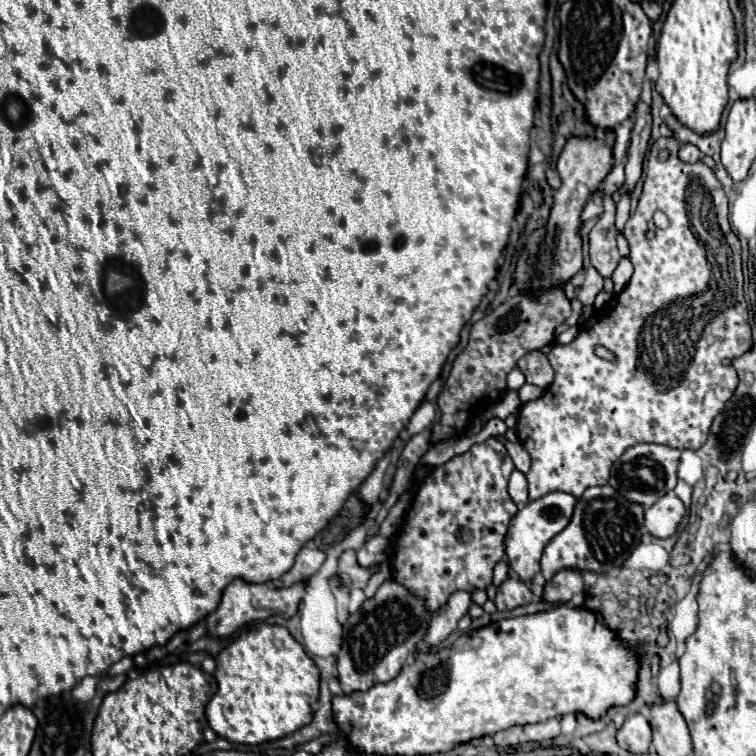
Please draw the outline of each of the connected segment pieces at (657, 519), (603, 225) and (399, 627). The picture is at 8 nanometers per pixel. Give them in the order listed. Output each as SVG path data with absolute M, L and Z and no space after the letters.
M668 492L656 504L646 508L644 528L656 538L670 538L676 534L678 524L682 522L684 516L686 516L686 508L682 500L674 492Z
M604 186L604 214L598 218L596 226L590 230L590 262L604 276L612 276L614 268L620 262L620 254L616 248L616 204L612 200L614 186Z
M386 580L372 600L366 600L360 612L352 614L344 624L344 644L338 654L338 680L344 694L356 690L368 690L376 682L392 680L408 654L412 654L418 642L424 638L430 614L424 608L424 600L410 594L394 580Z

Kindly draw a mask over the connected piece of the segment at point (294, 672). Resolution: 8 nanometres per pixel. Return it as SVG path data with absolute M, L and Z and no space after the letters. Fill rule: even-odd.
M252 626L242 630L230 646L226 646L216 658L216 682L218 692L206 706L206 716L212 730L232 742L232 744L264 744L272 740L280 740L306 724L312 722L312 704L320 694L320 670L308 658L304 648L292 638L292 634L282 626Z

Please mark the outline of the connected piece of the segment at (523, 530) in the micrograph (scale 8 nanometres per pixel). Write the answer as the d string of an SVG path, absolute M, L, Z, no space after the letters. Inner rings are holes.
M552 492L538 500L532 500L526 508L518 510L518 514L512 516L508 534L504 538L504 552L510 570L514 570L522 582L532 582L532 578L540 572L542 550L556 534L560 534L568 526L568 522L572 520L574 506L576 506L576 498L572 494Z

